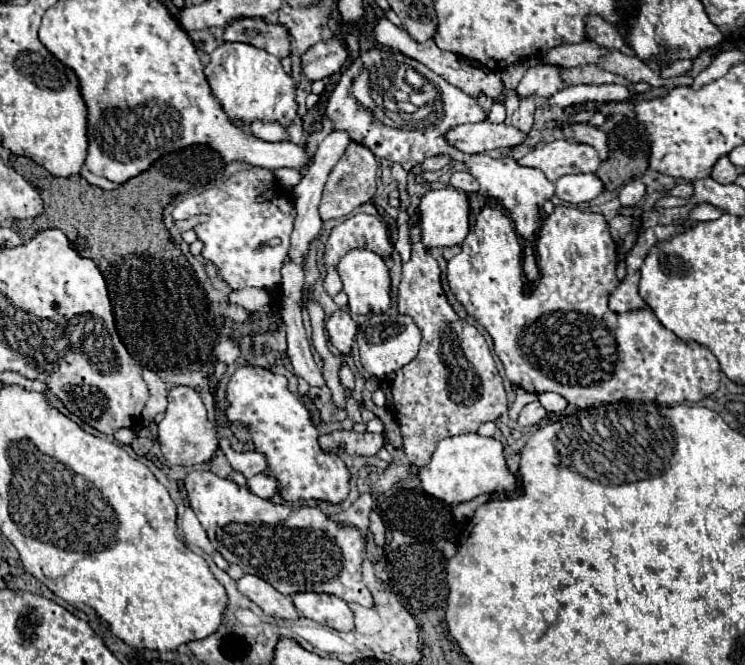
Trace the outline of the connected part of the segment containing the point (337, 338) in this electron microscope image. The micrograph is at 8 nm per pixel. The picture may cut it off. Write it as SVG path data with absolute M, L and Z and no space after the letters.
M337 310L331 314L331 318L325 322L325 330L329 334L329 342L343 354L349 356L353 348L353 340L357 334L357 324L349 316L347 310Z

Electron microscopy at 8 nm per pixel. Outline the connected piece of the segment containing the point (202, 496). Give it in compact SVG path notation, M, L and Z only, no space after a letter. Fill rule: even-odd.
M193 470L185 478L185 490L193 512L197 514L201 526L205 528L215 550L227 560L237 564L245 574L255 574L269 582L281 594L295 592L325 592L339 596L345 602L357 602L365 608L373 606L373 596L361 578L361 554L365 540L359 530L345 528L331 522L319 508L301 506L293 508L289 504L273 504L251 494L245 486L237 486L229 478L219 478L213 472Z

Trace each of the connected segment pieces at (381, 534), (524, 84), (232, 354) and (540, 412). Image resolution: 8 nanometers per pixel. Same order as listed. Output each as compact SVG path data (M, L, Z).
M371 512L371 526L369 526L369 530L373 532L375 542L377 542L379 546L383 546L386 542L385 524L383 524L383 520L381 520L381 516L379 516L377 512Z
M539 64L525 72L523 80L519 82L519 96L543 96L551 98L559 90L565 88L565 82L561 78L561 70L551 64Z
M227 340L227 342L221 342L219 346L215 346L213 350L213 360L217 362L223 362L223 364L233 364L237 358L241 356L241 350L235 342Z
M531 402L531 404L527 404L527 406L521 410L517 422L519 422L521 426L533 426L533 424L537 424L545 414L547 414L547 412L545 412L545 408L543 408L539 402Z

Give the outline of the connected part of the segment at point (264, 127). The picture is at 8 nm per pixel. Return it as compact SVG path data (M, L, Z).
M253 122L253 126L249 126L249 130L253 130L253 134L261 140L267 142L281 142L281 140L289 140L287 130L279 124L279 122L271 122L271 124L263 124L263 122Z

